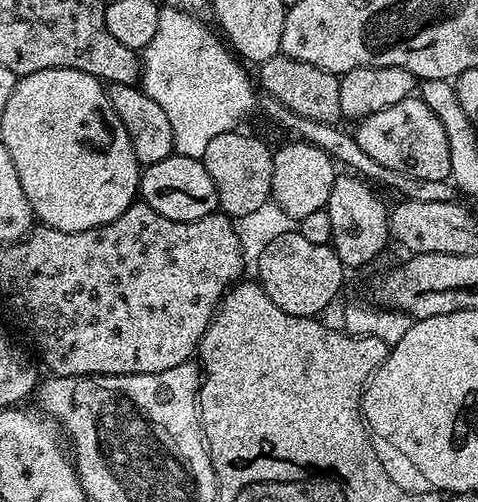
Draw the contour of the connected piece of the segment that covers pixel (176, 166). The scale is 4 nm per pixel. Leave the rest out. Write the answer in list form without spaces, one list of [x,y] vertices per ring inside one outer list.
[[[167,155],[162,161],[147,164],[140,172],[139,198],[154,213],[170,221],[198,221],[217,210],[215,183],[203,163],[194,157]]]

